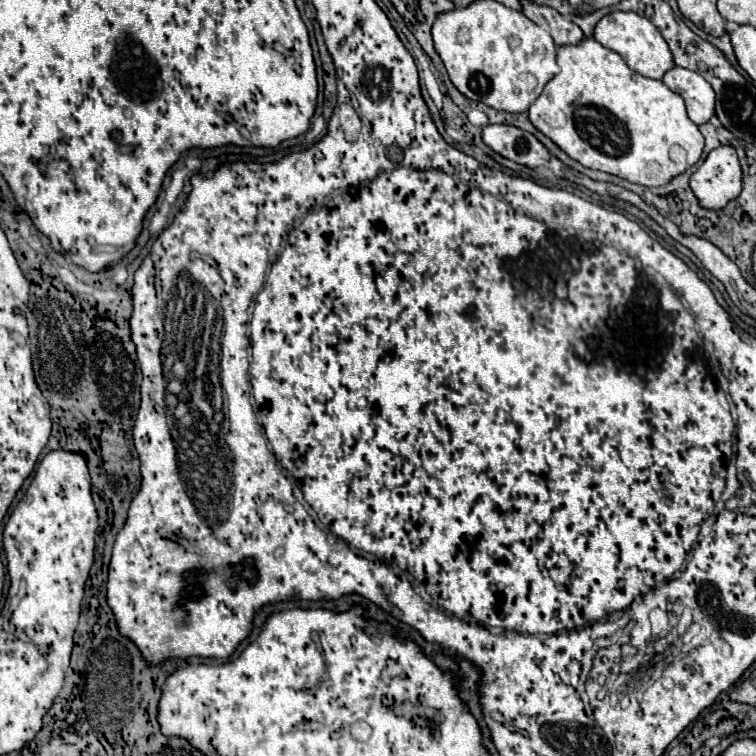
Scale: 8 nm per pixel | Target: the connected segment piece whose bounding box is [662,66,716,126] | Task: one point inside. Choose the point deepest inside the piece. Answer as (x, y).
(697, 93)

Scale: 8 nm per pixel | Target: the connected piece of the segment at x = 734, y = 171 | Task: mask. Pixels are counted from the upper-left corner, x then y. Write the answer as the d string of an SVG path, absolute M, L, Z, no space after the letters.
M732 146L712 150L692 174L690 186L700 200L700 206L710 210L726 206L726 202L736 198L742 188L742 169L736 150Z

